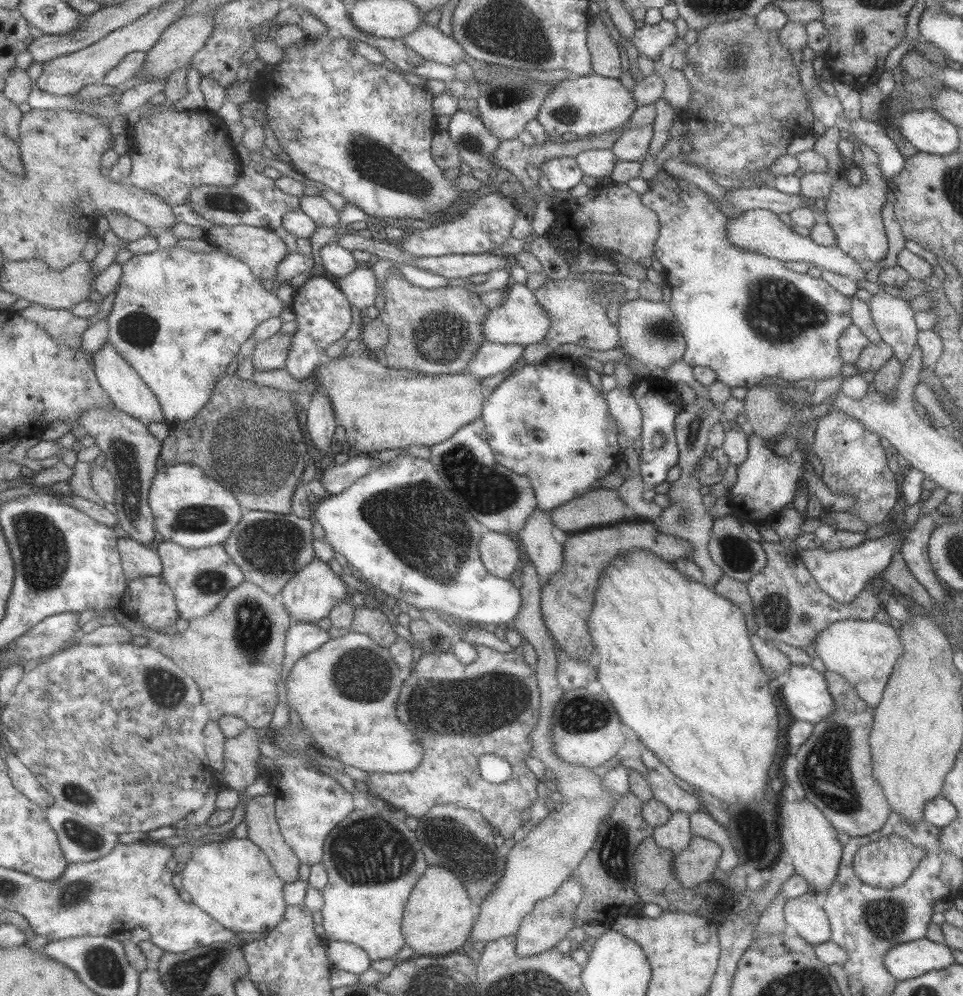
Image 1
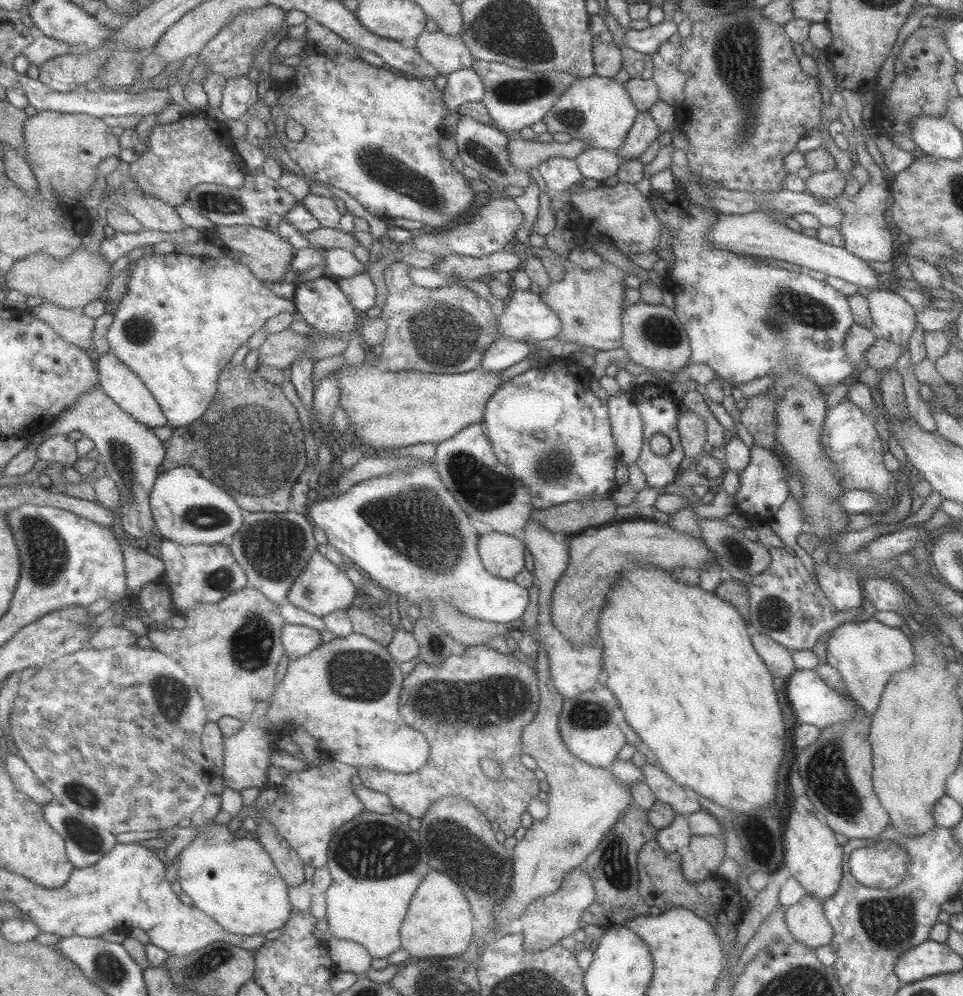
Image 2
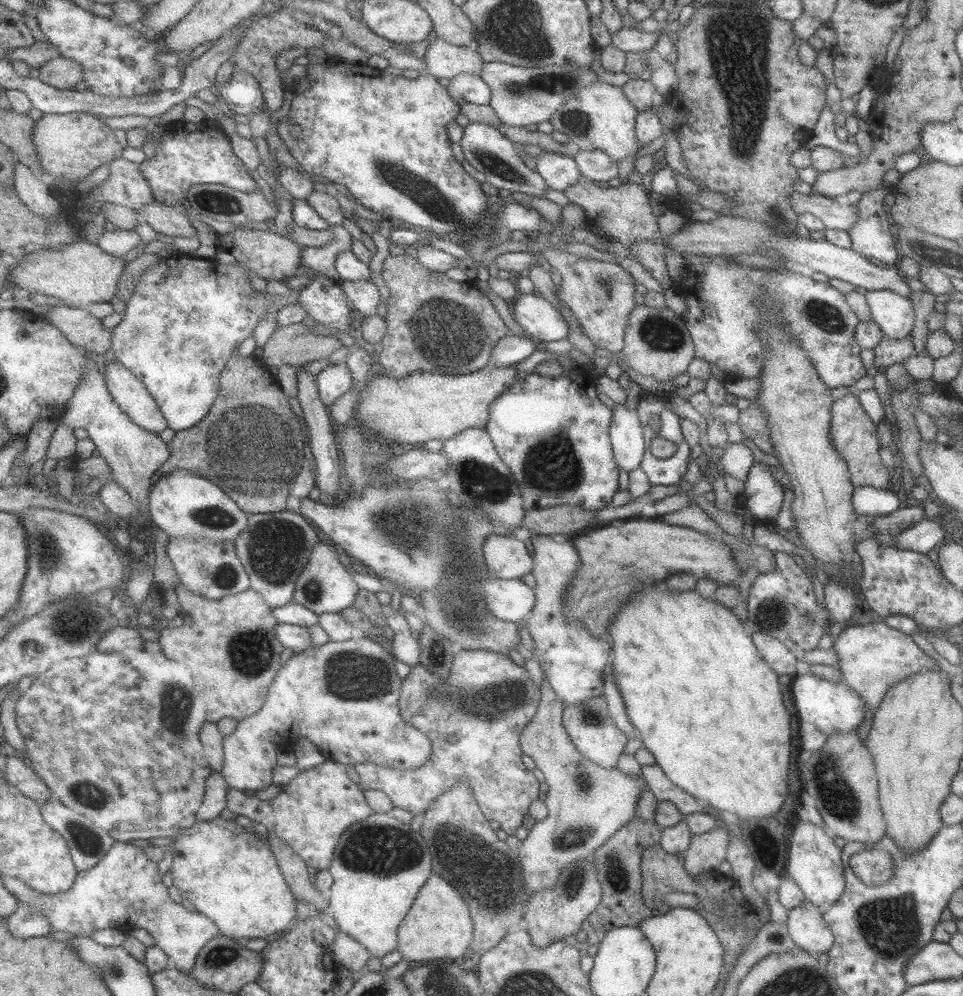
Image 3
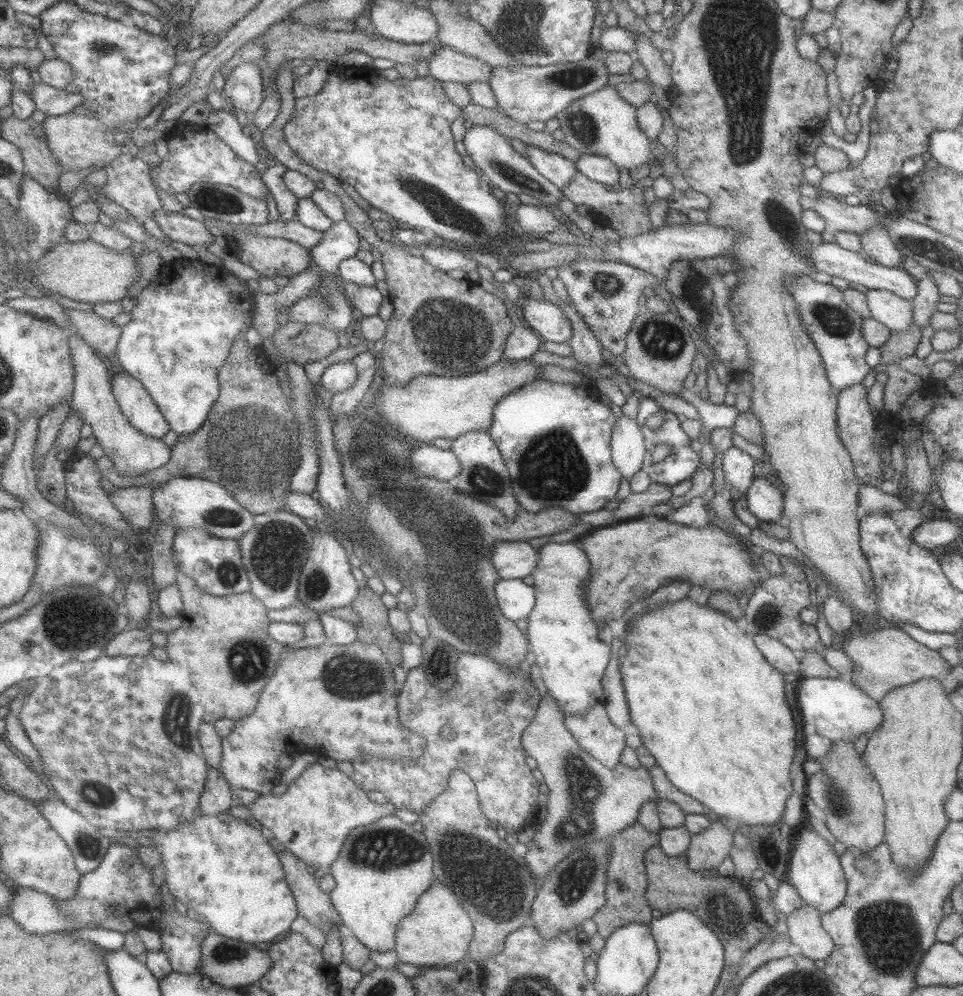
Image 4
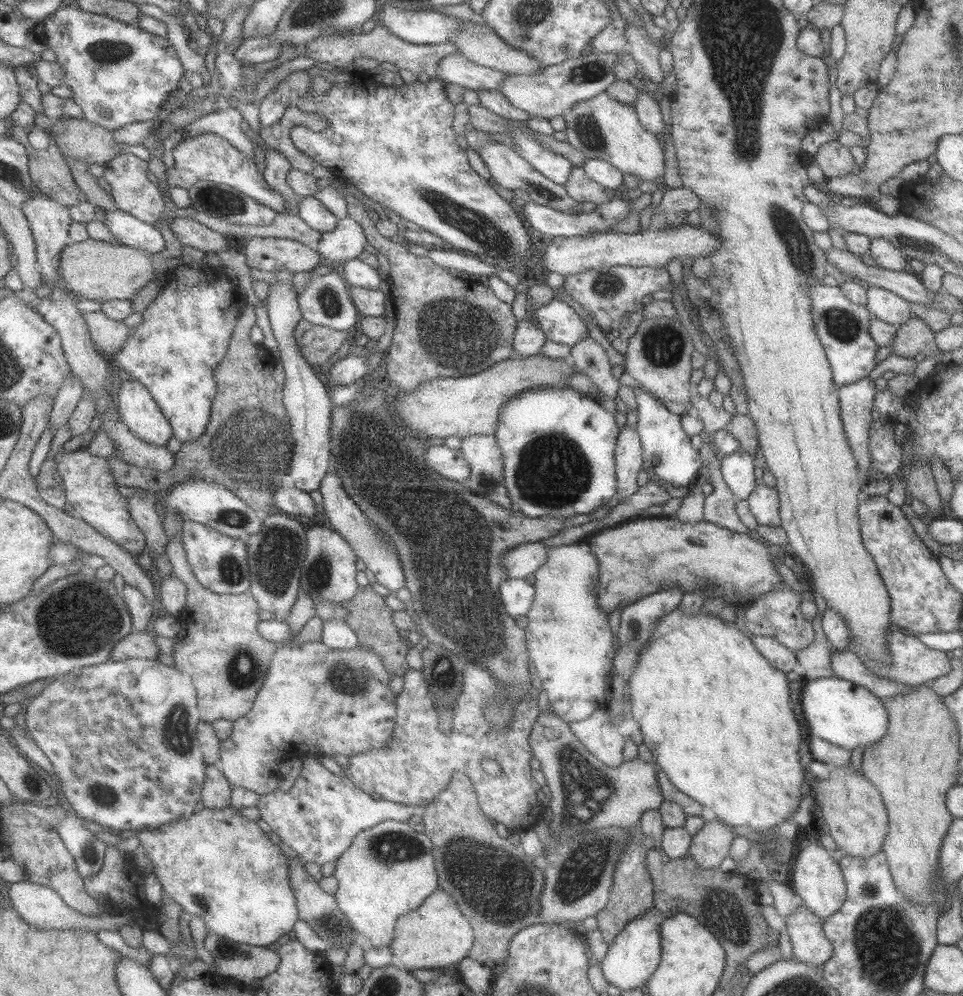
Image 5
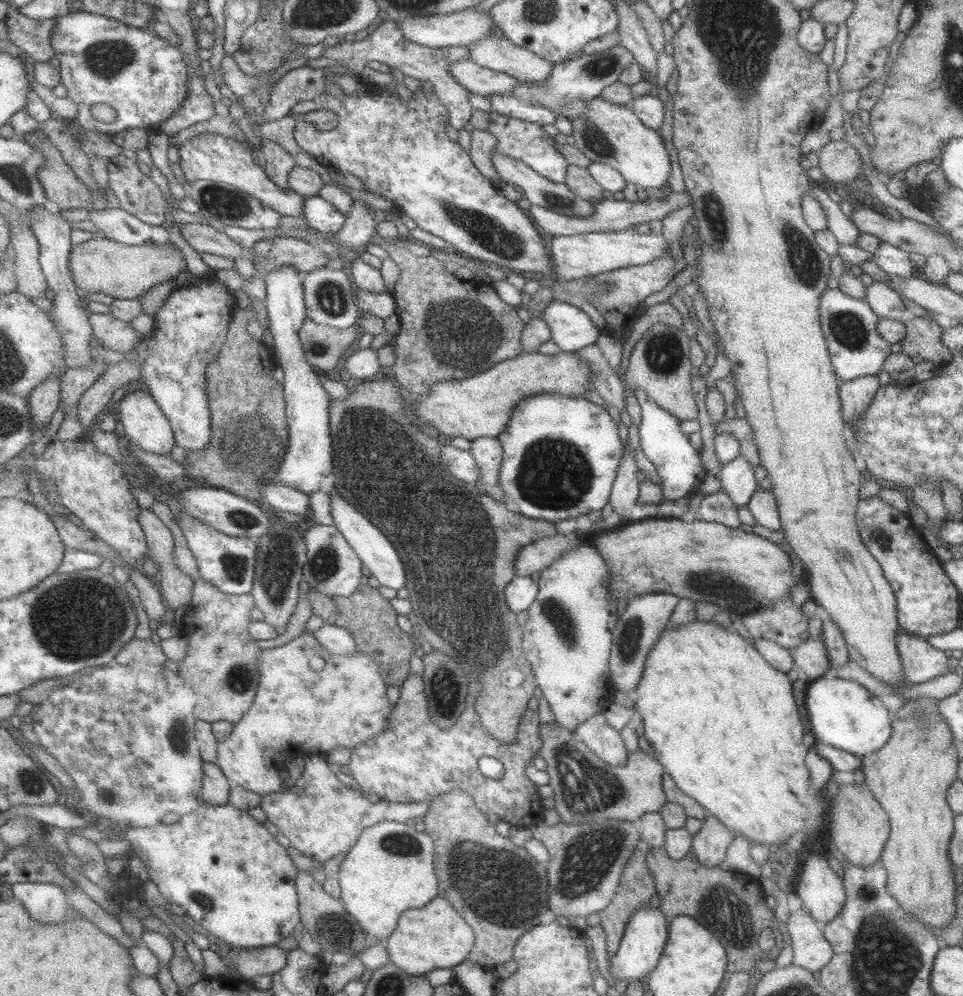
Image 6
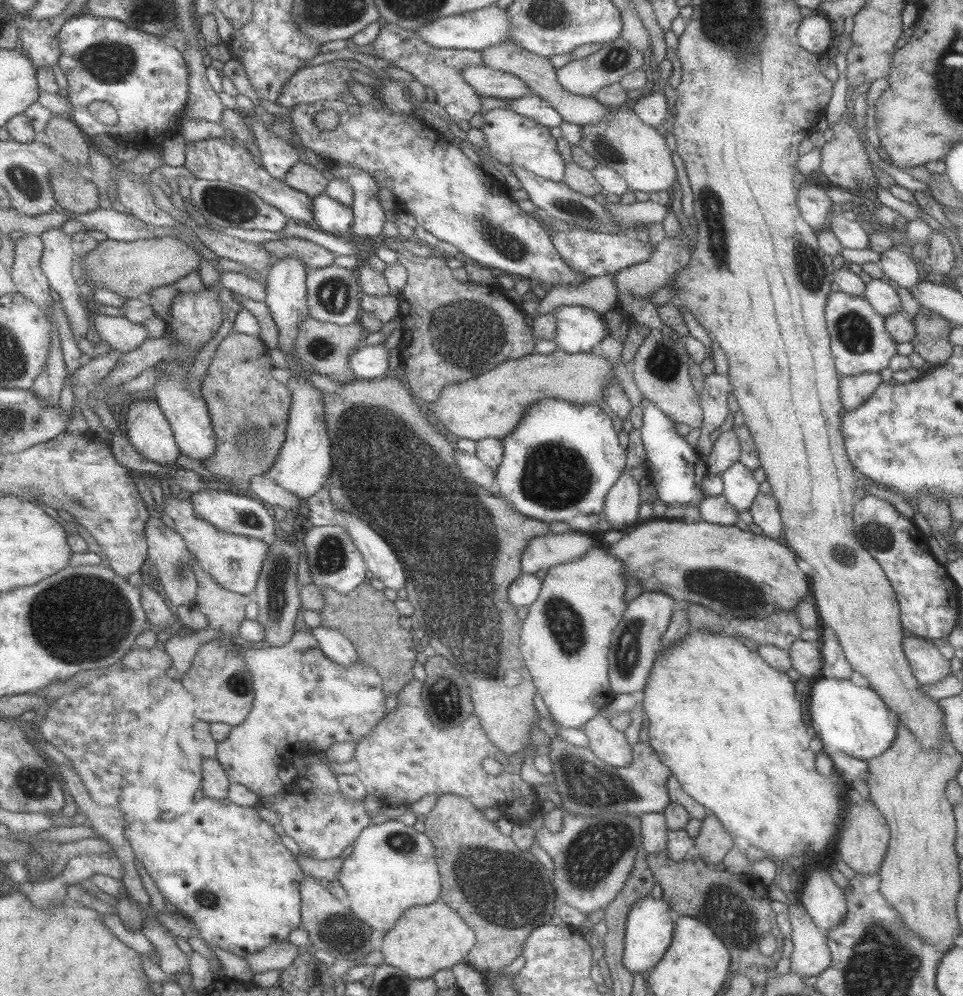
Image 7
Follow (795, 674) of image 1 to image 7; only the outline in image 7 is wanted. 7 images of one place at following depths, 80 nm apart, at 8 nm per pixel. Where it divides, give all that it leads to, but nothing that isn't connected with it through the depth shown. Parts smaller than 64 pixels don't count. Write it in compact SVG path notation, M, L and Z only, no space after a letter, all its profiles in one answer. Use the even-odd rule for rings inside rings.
M821 677L811 686L809 698L811 726L824 745L867 761L884 752L896 736L897 725L890 720L885 700L870 687L857 686L851 679Z

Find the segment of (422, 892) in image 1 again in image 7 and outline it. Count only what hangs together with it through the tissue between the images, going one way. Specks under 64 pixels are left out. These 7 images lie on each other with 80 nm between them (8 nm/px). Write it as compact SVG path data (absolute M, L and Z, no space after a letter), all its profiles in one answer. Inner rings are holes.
M440 900L432 906L409 908L397 927L385 935L382 950L388 964L403 968L416 980L424 980L465 960L476 944L476 938L475 930L472 930L467 921Z

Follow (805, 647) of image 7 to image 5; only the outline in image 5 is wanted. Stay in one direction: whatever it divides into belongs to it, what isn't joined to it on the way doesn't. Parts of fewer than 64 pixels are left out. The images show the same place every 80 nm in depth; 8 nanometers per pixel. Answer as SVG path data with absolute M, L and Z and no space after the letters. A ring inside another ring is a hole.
M816 615L813 618L816 634L814 643L806 647L806 649L794 652L804 680L806 678L828 678L835 675L831 667L831 654L834 653L833 646L828 641L828 638L826 638L821 622L822 618L820 616Z

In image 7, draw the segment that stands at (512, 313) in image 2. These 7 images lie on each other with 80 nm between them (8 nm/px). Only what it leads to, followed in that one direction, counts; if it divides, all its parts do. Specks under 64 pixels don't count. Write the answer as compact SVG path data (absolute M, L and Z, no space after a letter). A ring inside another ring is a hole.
M560 306L554 310L553 315L556 323L555 341L558 349L570 354L590 352L597 349L599 342L606 336L610 335L610 327L603 315L598 317L600 313L590 310L587 307L580 306Z

